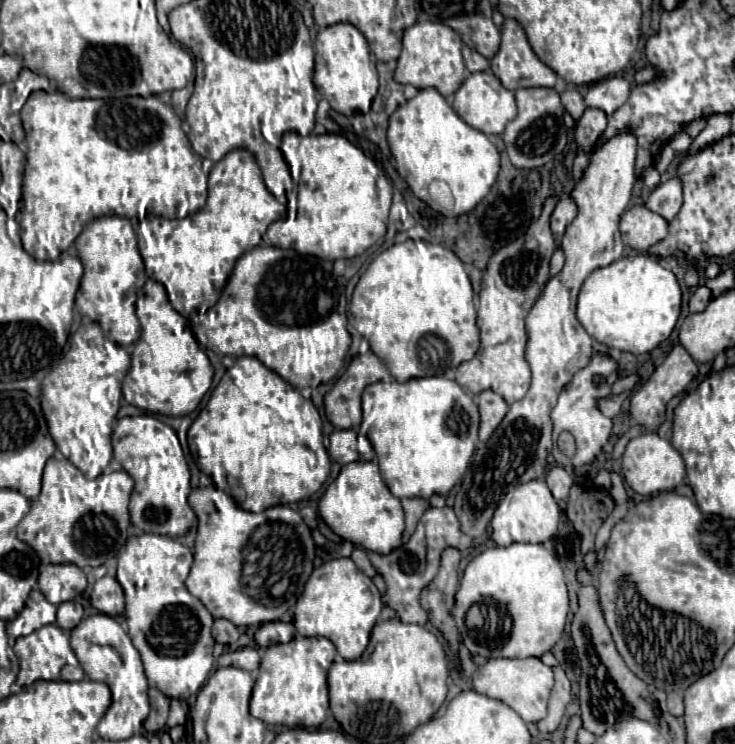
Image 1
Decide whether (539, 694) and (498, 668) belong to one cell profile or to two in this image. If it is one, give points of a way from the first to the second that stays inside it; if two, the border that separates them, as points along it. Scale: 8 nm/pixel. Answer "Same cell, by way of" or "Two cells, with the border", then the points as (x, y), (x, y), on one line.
Same cell, by way of (518, 689)

